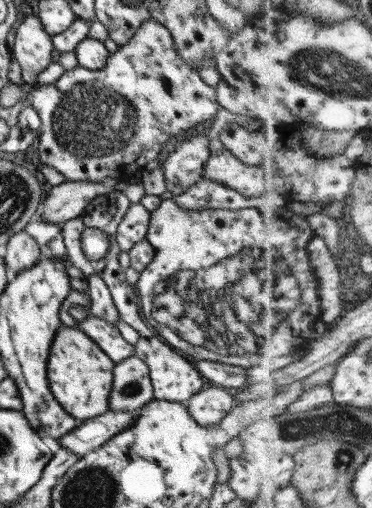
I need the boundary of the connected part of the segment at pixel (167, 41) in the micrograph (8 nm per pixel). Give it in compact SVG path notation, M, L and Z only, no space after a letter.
M144 19L140 23L138 29L134 31L134 35L124 44L121 45L116 52L109 54L104 67L99 70L85 70L76 67L73 70L62 70L61 76L52 84L40 85L34 84L34 87L27 93L26 103L40 119L40 126L37 128L38 144L36 144L36 154L38 154L38 162L40 166L45 165L54 168L59 174L62 174L67 181L70 182L100 182L102 178L120 178L129 179L135 172L140 172L146 165L156 158L157 154L162 150L162 144L168 138L176 138L179 140L184 131L188 132L188 128L192 128L199 122L208 124L212 118L220 110L215 98L215 87L208 86L202 79L198 77L196 70L192 69L172 47L172 40L168 30L164 29L160 23L152 19Z

